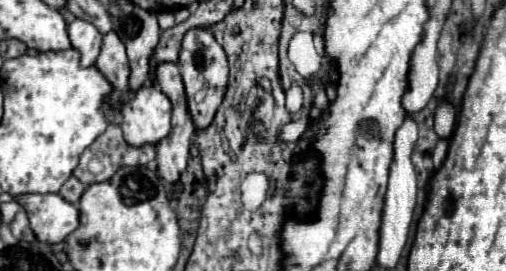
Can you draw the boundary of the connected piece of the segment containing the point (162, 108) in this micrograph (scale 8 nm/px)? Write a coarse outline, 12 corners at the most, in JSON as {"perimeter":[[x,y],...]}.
{"perimeter":[[145,84],[123,102],[131,146],[157,144],[171,132],[171,102]]}

